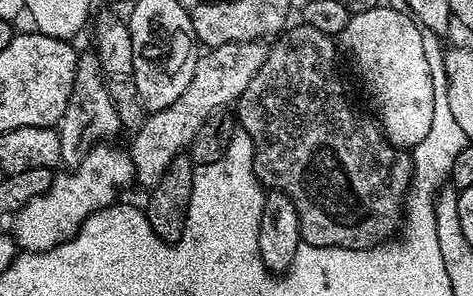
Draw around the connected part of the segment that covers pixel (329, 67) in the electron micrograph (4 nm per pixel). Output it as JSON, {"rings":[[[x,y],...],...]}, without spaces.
{"rings":[[[299,24],[295,30],[287,29],[278,41],[273,43],[274,47],[272,45],[269,47],[264,64],[254,73],[254,79],[245,86],[240,101],[237,103],[237,106],[239,105],[238,114],[236,113],[237,121],[241,129],[254,141],[255,174],[263,183],[271,182],[274,185],[271,187],[277,188],[293,200],[298,213],[298,233],[303,243],[312,246],[339,246],[349,250],[368,250],[372,246],[383,245],[387,240],[395,237],[394,229],[397,228],[398,221],[400,221],[400,226],[404,218],[404,207],[410,192],[410,179],[414,177],[411,155],[405,149],[393,146],[383,133],[381,125],[373,117],[370,119],[368,115],[354,110],[349,96],[346,95],[346,82],[342,79],[341,72],[338,71],[340,50],[331,35],[320,32],[320,28]]]}

